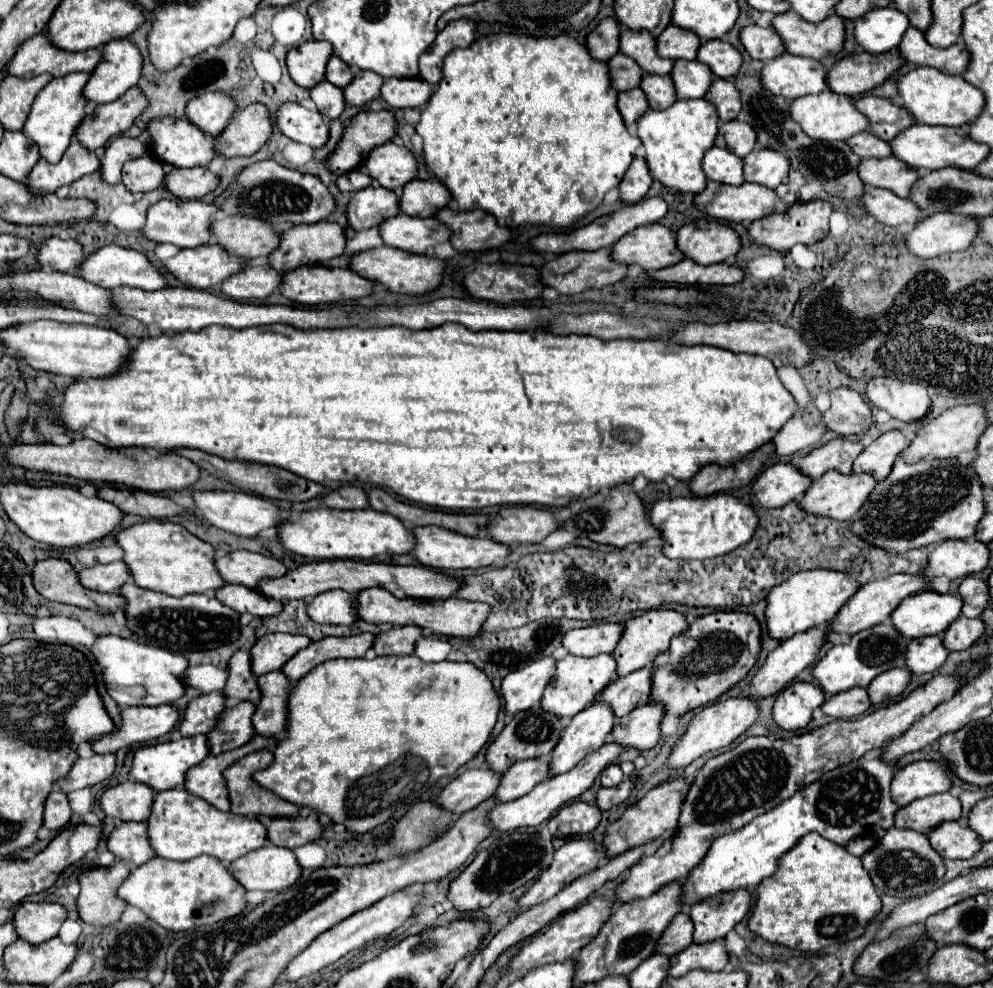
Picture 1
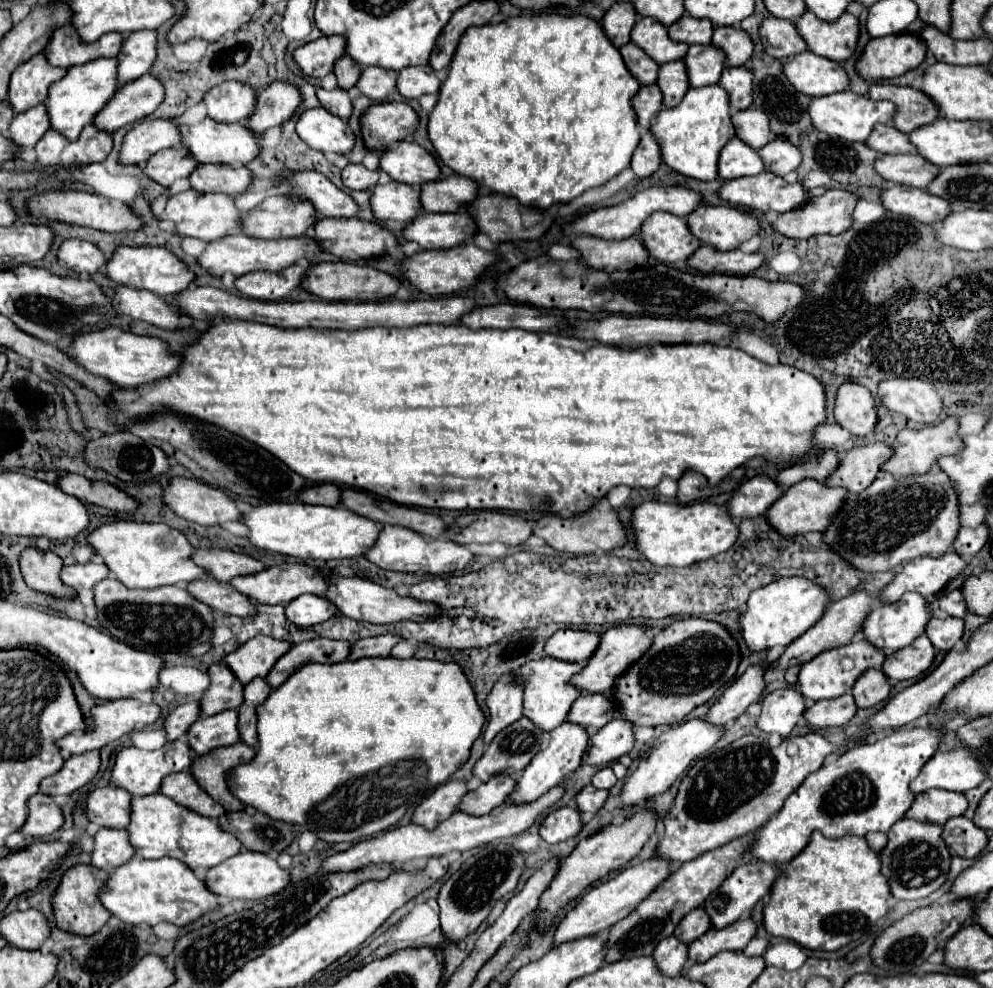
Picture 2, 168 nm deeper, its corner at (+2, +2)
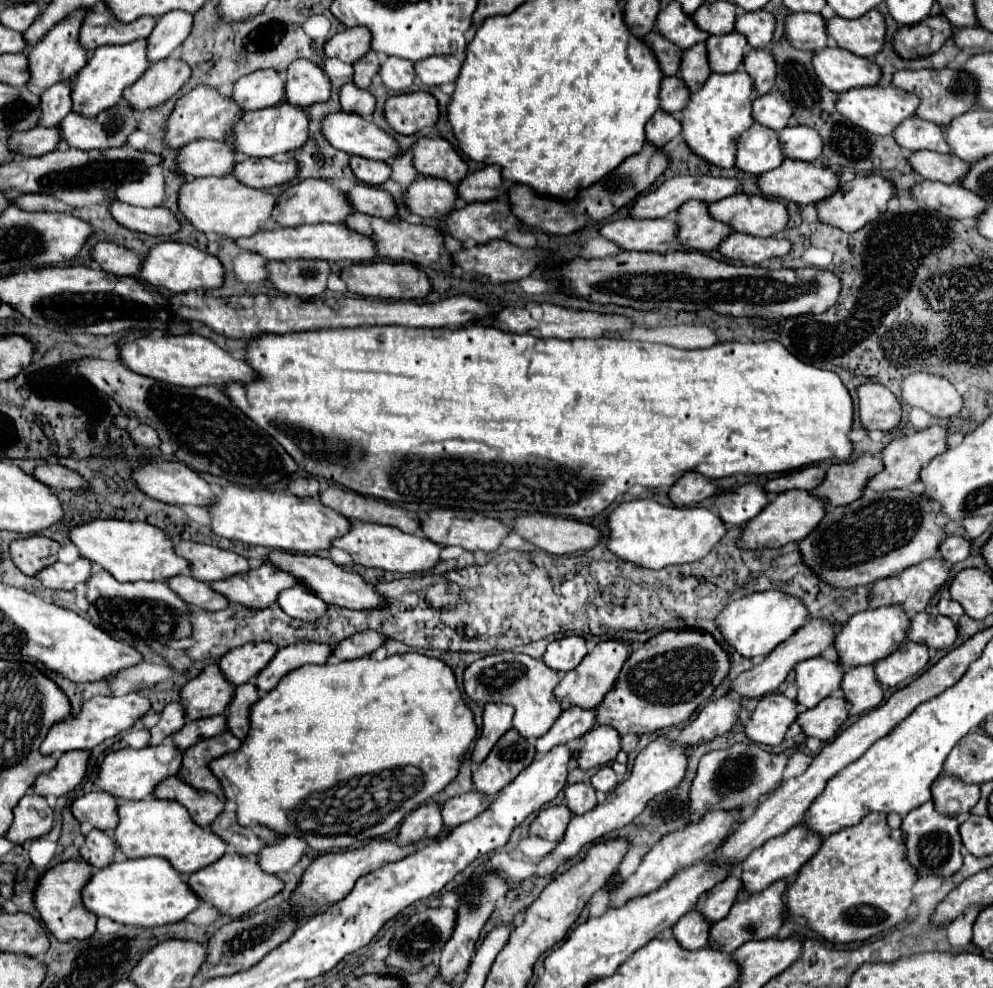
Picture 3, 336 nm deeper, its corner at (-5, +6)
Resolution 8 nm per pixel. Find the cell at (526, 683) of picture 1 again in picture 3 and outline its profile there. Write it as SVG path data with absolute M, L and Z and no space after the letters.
M486 704L484 706L480 738L476 740L474 750L470 754L472 764L480 764L490 754L492 746L500 740L500 736L512 728L512 716L514 716L514 708L508 704Z

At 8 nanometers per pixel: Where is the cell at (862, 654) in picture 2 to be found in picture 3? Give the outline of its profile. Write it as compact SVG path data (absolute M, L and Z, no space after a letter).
M822 656L810 658L800 662L794 672L798 686L796 702L804 708L814 708L822 698L840 694L844 670L834 660L826 660Z

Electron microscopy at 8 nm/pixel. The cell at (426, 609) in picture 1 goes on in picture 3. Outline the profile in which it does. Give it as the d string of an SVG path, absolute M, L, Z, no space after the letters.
M272 550L268 554L268 564L276 566L278 570L284 570L284 572L292 574L310 592L318 594L318 598L322 598L326 604L336 604L340 608L350 608L350 610L368 610L368 608L374 608L374 606L382 606L382 598L378 596L378 592L374 590L372 584L364 582L364 578L360 574L356 574L356 572L346 572L342 566L334 564L328 558Z

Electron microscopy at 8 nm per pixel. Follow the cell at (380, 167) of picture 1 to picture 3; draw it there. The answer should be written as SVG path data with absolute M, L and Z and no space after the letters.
M422 138L414 144L414 166L424 176L444 178L458 186L468 174L466 160L444 138Z

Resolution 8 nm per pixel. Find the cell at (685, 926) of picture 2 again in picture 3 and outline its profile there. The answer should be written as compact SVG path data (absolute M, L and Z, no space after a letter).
M728 876L724 882L716 884L712 890L702 894L696 910L710 922L722 920L742 892L742 880L738 876Z

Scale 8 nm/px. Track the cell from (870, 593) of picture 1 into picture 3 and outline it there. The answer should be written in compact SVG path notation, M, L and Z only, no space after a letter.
M810 620L810 622L806 622L806 626L802 626L802 630L798 630L798 634L790 636L790 642L782 642L782 646L778 646L778 650L772 650L760 664L756 664L750 670L742 672L730 684L730 694L738 694L740 698L762 698L762 696L774 692L784 682L788 672L794 670L794 666L798 662L820 656L826 648L830 648L832 642L834 642L834 636L836 636L836 628L826 620Z

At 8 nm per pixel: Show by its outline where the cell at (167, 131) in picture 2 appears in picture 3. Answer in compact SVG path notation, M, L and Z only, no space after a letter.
M196 86L194 90L190 90L182 98L178 98L174 112L168 118L166 144L172 148L182 148L186 144L190 144L194 140L202 140L202 138L228 140L228 138L232 138L234 124L242 118L242 114L244 112L240 110L240 106L236 106L236 102L230 96L224 96L216 88L210 88L210 86Z

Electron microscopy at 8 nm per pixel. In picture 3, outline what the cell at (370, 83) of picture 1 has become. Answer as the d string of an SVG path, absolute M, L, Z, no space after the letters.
M390 56L382 66L380 66L380 78L386 88L390 90L406 90L414 84L416 72L414 72L414 62L404 60L404 58L394 58Z

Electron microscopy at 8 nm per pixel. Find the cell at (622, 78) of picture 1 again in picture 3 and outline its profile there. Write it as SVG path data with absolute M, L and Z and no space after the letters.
M650 32L644 36L644 40L652 46L654 54L658 56L658 62L662 66L664 76L676 76L680 70L680 60L682 60L682 50L678 46L674 46L672 42L668 42L666 38L662 38L660 32Z

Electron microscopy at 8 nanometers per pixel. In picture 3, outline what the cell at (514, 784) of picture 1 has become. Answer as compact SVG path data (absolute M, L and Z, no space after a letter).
M466 792L460 796L450 798L442 806L442 820L446 828L456 828L458 824L464 824L478 814L482 814L488 808L488 798L480 792Z

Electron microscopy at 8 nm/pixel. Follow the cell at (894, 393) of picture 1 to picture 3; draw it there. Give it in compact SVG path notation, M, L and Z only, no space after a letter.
M910 374L902 384L902 398L932 416L950 418L962 410L962 396L946 380L934 374Z

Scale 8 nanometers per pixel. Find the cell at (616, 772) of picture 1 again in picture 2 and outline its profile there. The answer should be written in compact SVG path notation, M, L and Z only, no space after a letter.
M603 766L595 776L593 776L593 782L591 782L595 788L605 788L605 790L609 790L609 788L613 788L615 784L617 784L617 776L613 774L613 770L611 770L611 766Z

